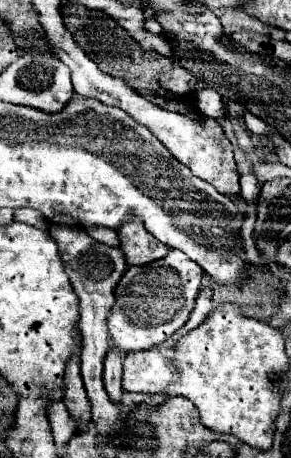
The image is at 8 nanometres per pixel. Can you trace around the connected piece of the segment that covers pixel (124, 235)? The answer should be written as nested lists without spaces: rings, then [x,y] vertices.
[[[126,217],[126,221],[120,223],[116,233],[128,267],[152,263],[156,259],[162,259],[170,251],[166,245],[162,245],[156,237],[152,237],[146,231],[142,219],[138,217]]]

